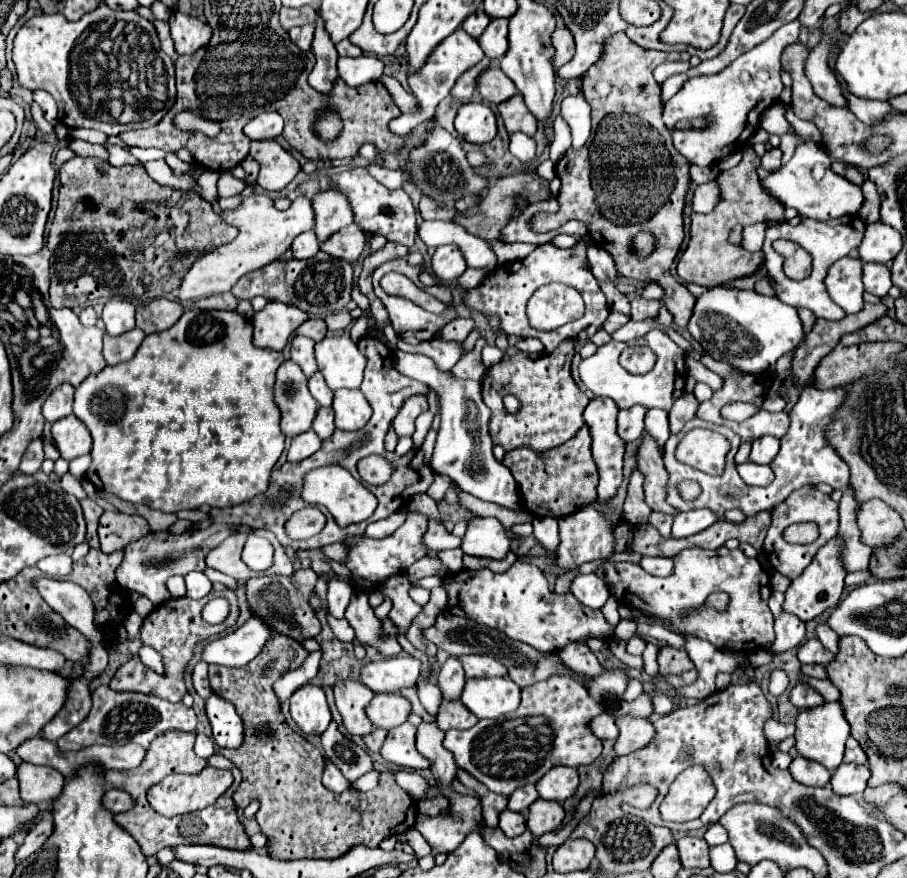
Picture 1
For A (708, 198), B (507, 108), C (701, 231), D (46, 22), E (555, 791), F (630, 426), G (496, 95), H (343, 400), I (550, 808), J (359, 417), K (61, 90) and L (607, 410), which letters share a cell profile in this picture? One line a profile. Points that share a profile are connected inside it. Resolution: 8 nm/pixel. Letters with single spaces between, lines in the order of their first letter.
A
B
C
D K
E
F
G
H J
I
L

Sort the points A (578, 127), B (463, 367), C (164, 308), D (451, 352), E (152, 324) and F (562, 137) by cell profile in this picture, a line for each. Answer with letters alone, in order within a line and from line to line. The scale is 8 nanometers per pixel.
A
B
C E
D
F

